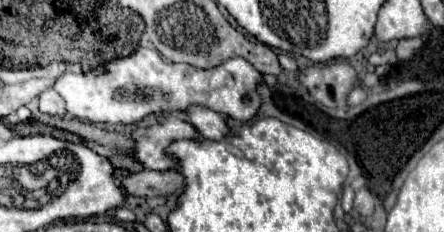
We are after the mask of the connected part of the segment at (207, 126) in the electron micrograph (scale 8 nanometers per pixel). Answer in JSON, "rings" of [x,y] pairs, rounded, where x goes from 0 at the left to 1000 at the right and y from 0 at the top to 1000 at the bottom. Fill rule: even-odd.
{"rings":[[[432,457],[423,483],[419,483],[419,509],[437,534],[437,552],[446,560],[446,578],[455,595],[468,595],[468,603],[500,603],[509,586],[523,586],[523,552],[514,543],[514,509],[482,483],[482,474],[468,474],[468,466],[450,466],[450,457]]]}

